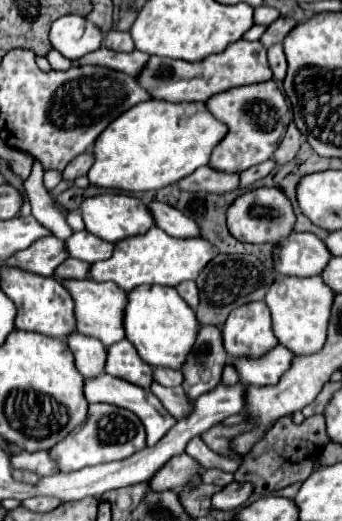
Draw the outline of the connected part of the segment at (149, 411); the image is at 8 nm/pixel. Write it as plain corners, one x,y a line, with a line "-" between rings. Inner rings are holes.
102,373
100,377
94,377
94,379
86,379
86,383
84,383
84,395
86,395
88,403
110,403
110,405
116,405
116,407
122,407
122,409
128,409
128,411
136,413
140,417
140,421
144,423
144,427
146,427
146,435
148,435
146,443
150,447
156,441
160,441
162,435
168,433
176,425
176,419
172,415
168,415
168,411
164,411
164,405
160,403
160,399
156,399
152,395
150,389
134,387
132,383
122,381
118,377
112,377
108,373

